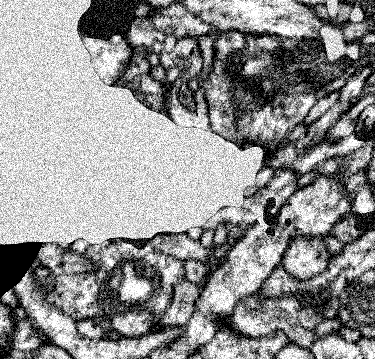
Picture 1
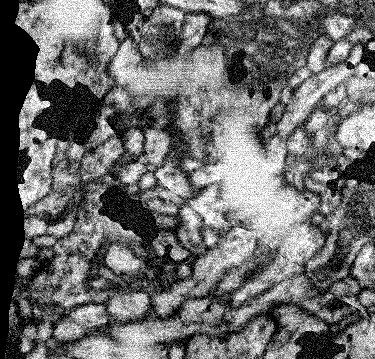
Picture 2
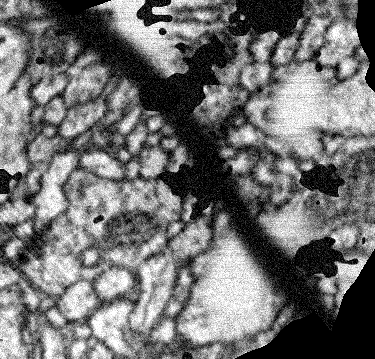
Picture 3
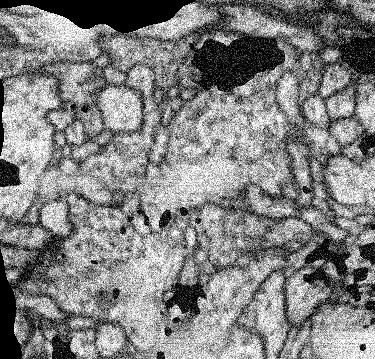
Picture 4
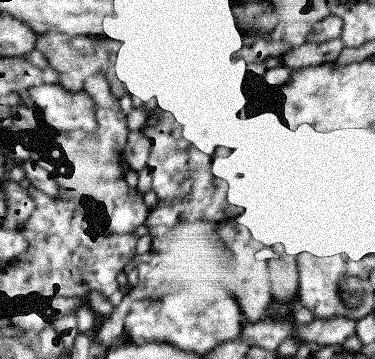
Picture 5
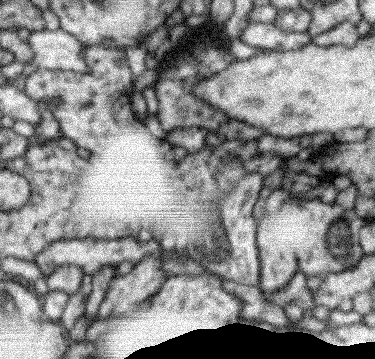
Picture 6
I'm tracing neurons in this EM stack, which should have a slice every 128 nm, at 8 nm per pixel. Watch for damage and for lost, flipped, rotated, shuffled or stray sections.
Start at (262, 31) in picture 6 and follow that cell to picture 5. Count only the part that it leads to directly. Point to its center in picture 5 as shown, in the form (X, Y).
(310, 55)

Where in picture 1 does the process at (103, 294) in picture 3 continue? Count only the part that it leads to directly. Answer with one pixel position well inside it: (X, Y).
(135, 323)

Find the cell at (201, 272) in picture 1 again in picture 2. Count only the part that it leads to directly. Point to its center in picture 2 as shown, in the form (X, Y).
(189, 236)

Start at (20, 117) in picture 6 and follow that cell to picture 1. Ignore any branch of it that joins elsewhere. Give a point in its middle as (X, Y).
(180, 246)

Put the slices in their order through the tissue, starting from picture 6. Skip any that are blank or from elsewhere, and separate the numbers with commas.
6, 5, 4, 3, 2, 1

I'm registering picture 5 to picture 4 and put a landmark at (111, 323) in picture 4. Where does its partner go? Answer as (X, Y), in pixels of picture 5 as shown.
(73, 310)

